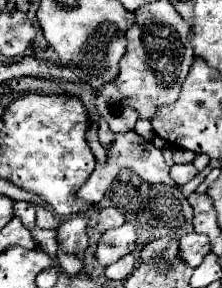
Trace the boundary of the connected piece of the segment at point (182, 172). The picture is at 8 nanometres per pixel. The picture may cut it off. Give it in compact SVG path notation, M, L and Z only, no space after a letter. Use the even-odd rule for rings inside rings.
M191 162L189 164L173 164L171 166L171 178L175 180L177 186L185 186L195 174L197 174L197 168Z

